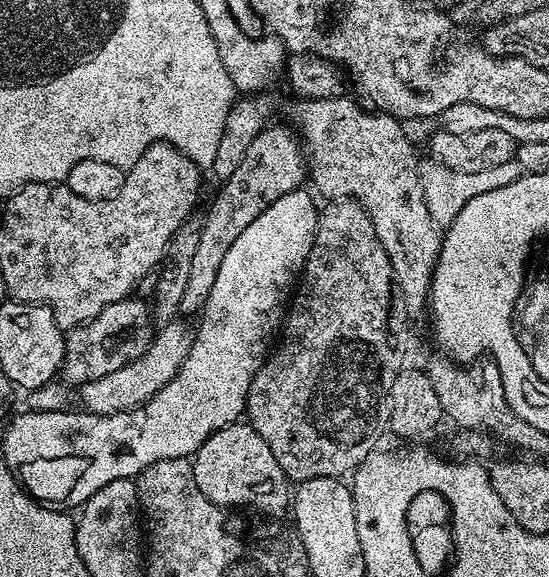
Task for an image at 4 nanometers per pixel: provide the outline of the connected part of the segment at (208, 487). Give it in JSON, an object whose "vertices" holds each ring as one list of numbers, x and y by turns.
{"vertices":[[237,421,206,437,204,444,190,459,194,481,198,481,198,489,202,489,202,493,206,493,206,497,219,507,253,507,264,515,280,515,290,507,290,487,289,491,287,487,290,480,282,465,274,461,268,439,256,430,247,421]]}

